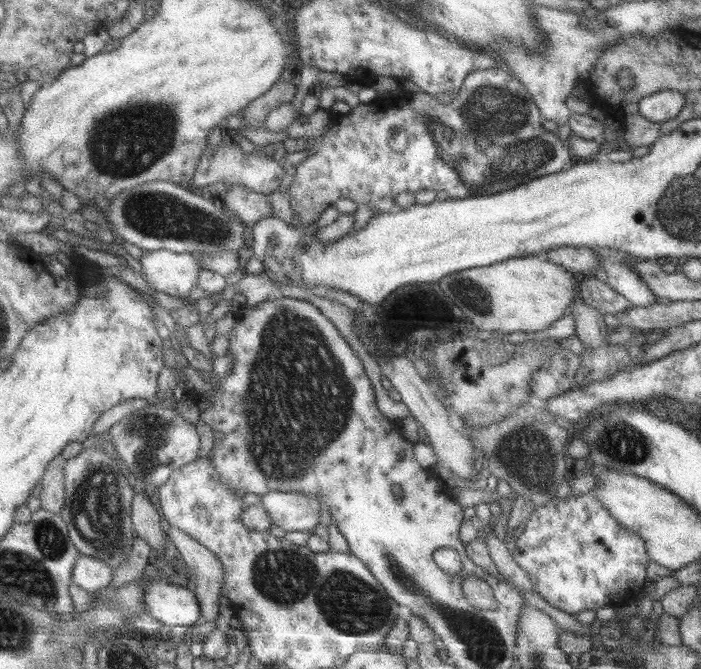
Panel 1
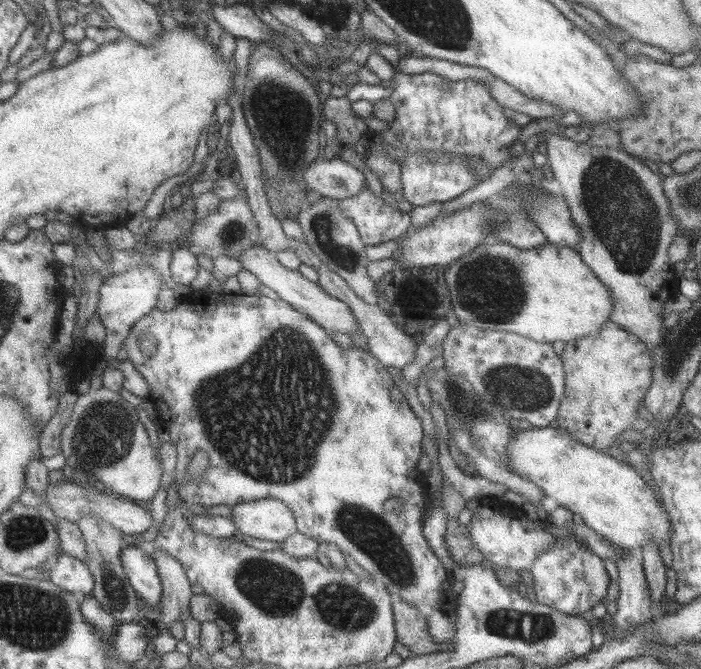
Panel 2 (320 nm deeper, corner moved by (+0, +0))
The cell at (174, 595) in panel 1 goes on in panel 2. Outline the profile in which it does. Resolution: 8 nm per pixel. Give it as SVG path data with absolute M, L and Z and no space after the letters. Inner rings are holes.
M137 545L127 546L123 550L122 561L133 588L149 606L159 605L164 590L154 556Z

